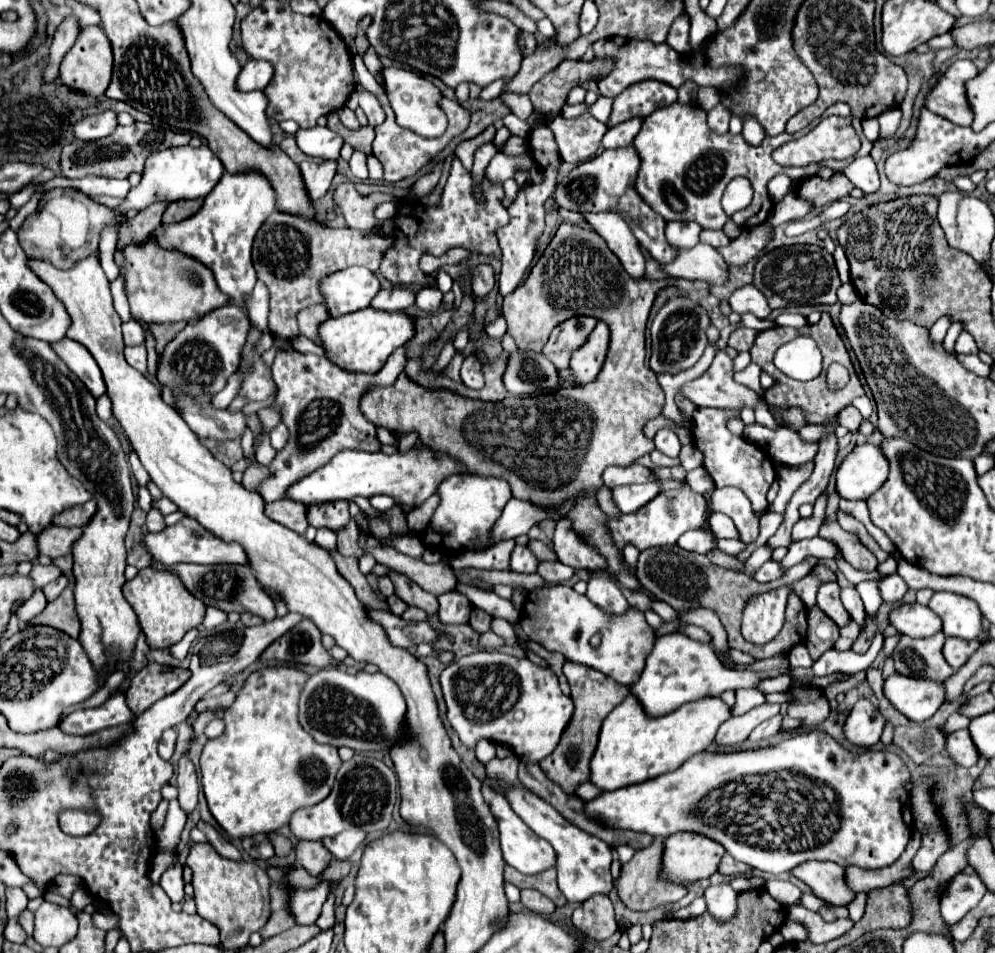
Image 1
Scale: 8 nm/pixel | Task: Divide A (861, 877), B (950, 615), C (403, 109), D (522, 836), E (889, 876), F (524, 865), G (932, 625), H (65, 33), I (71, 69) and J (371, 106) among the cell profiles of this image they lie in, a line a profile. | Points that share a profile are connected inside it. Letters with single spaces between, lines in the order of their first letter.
A E
B
C
D F
G
H
I
J

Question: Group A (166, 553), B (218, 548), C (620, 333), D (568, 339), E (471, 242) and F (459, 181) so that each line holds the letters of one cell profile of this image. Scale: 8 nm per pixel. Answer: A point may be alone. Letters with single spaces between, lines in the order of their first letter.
A B
C
D
E F

